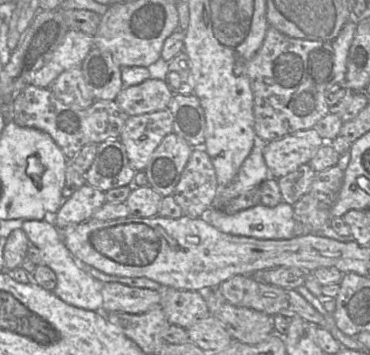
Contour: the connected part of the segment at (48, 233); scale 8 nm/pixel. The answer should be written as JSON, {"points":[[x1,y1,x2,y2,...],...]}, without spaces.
{"points":[[52,219,23,220,22,229,29,242,39,248,44,265,51,268,57,277,57,284,53,293,62,301,86,310,101,311,102,308,102,282,90,276,79,268,72,254,64,244,61,231,55,226]]}

